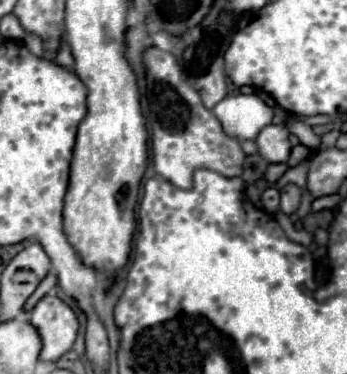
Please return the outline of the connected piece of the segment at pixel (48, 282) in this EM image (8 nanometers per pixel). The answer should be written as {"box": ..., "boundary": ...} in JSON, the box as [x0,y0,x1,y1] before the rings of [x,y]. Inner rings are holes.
{"box":[26,273,56,309],"boundary":[[[48,273],[44,279],[42,279],[42,283],[38,285],[38,289],[32,293],[32,297],[28,299],[28,303],[26,303],[26,307],[28,309],[32,309],[34,307],[34,303],[40,299],[40,297],[44,297],[50,289],[54,289],[56,287],[56,275],[52,275],[52,273]]]}

